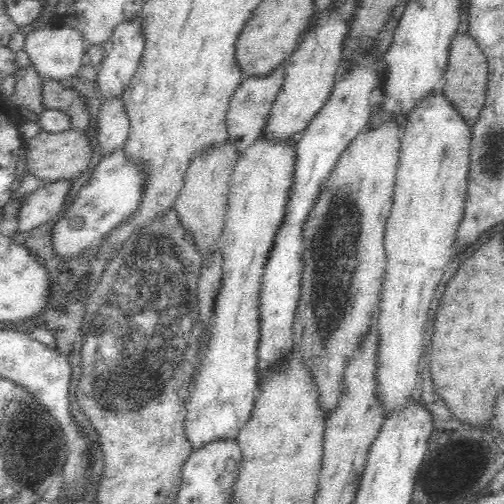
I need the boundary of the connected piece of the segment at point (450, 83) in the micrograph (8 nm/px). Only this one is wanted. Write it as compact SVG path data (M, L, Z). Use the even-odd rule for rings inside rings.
M457 34L450 44L448 63L445 70L444 95L460 109L462 117L472 127L476 124L487 96L488 59L480 50L476 39L470 34Z

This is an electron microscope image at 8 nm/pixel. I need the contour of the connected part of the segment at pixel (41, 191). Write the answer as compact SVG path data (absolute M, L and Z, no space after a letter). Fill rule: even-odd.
M54 180L26 194L26 203L15 221L18 234L36 229L56 218L66 205L72 186L73 180Z

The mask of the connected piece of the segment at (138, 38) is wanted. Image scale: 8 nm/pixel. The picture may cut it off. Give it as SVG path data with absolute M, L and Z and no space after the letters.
M140 16L120 21L112 36L101 45L104 47L104 60L98 70L98 91L104 102L108 97L122 93L140 66L144 52L144 27Z

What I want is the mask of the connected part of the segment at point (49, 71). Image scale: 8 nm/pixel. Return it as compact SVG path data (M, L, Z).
M47 25L30 30L26 34L23 49L28 54L32 62L31 67L44 78L52 78L59 81L68 76L74 77L82 68L82 56L86 54L87 48L84 33L80 29L70 28L70 26Z

